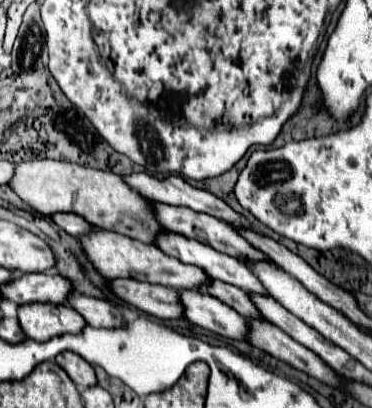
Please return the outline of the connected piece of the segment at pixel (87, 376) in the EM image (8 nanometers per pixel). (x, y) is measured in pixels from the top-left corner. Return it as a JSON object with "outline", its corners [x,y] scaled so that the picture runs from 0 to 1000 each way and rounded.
{"outline":[[[167,863],[151,873],[151,887],[177,907],[177,917],[194,926],[194,936],[210,951],[237,951],[237,946],[258,941],[253,902],[220,873],[210,873],[199,863]]]}

